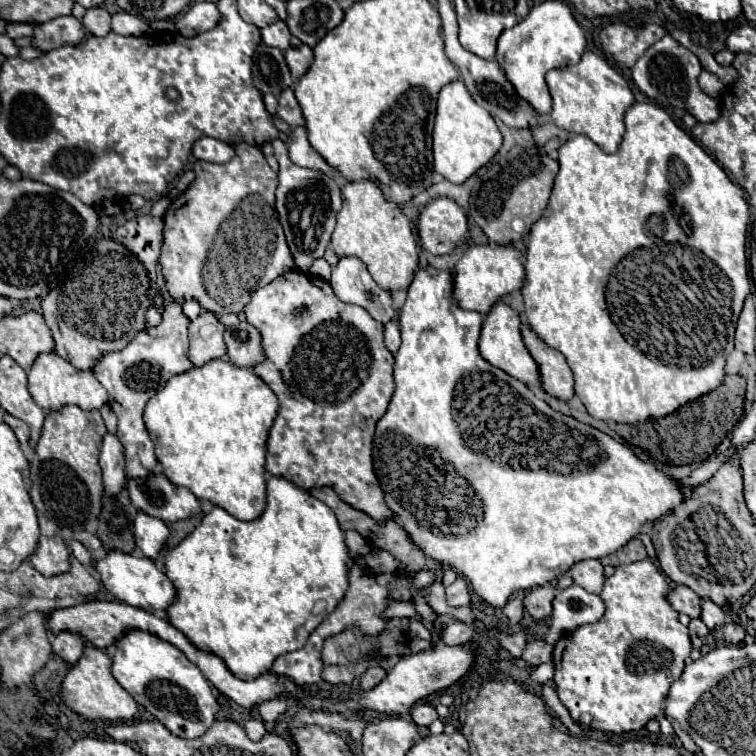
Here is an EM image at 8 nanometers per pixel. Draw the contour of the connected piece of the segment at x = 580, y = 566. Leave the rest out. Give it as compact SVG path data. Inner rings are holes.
M584 559L570 567L572 581L590 593L600 593L604 585L604 567L598 559Z

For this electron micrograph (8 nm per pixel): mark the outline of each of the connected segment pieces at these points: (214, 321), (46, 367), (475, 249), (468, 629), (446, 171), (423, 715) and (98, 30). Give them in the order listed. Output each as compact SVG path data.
M202 309L198 319L190 323L190 361L194 367L226 357L226 345L222 339L224 329L226 327L220 319L206 309Z
M40 353L28 373L28 387L32 399L44 411L56 411L64 405L78 405L80 409L100 409L108 403L108 393L94 377L92 371L74 369L66 359L58 357L58 353Z
M472 245L454 265L454 301L462 309L486 315L504 295L520 291L526 283L524 257L514 245Z
M454 621L448 625L448 629L444 631L444 641L448 645L460 645L460 643L468 643L474 635L476 627L472 623L464 623L464 621Z
M456 81L442 87L438 95L436 123L434 123L434 171L452 183L464 183L480 167L484 167L500 149L502 135L492 115L482 109L468 93L468 89Z
M414 705L414 707L412 707L412 719L414 719L416 725L428 727L432 721L438 719L438 713L436 713L436 709L430 707L430 705Z
M102 7L88 9L86 15L84 15L84 19L82 19L82 25L92 35L104 37L106 33L110 33L110 13L106 9L102 9Z

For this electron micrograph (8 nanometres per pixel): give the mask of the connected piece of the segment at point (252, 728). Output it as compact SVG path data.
M246 721L246 735L252 739L252 741L260 741L264 735L266 735L266 729L264 729L264 723L262 721Z

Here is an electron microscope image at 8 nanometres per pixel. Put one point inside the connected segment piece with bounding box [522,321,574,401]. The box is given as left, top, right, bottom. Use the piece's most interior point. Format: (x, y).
(557, 378)

